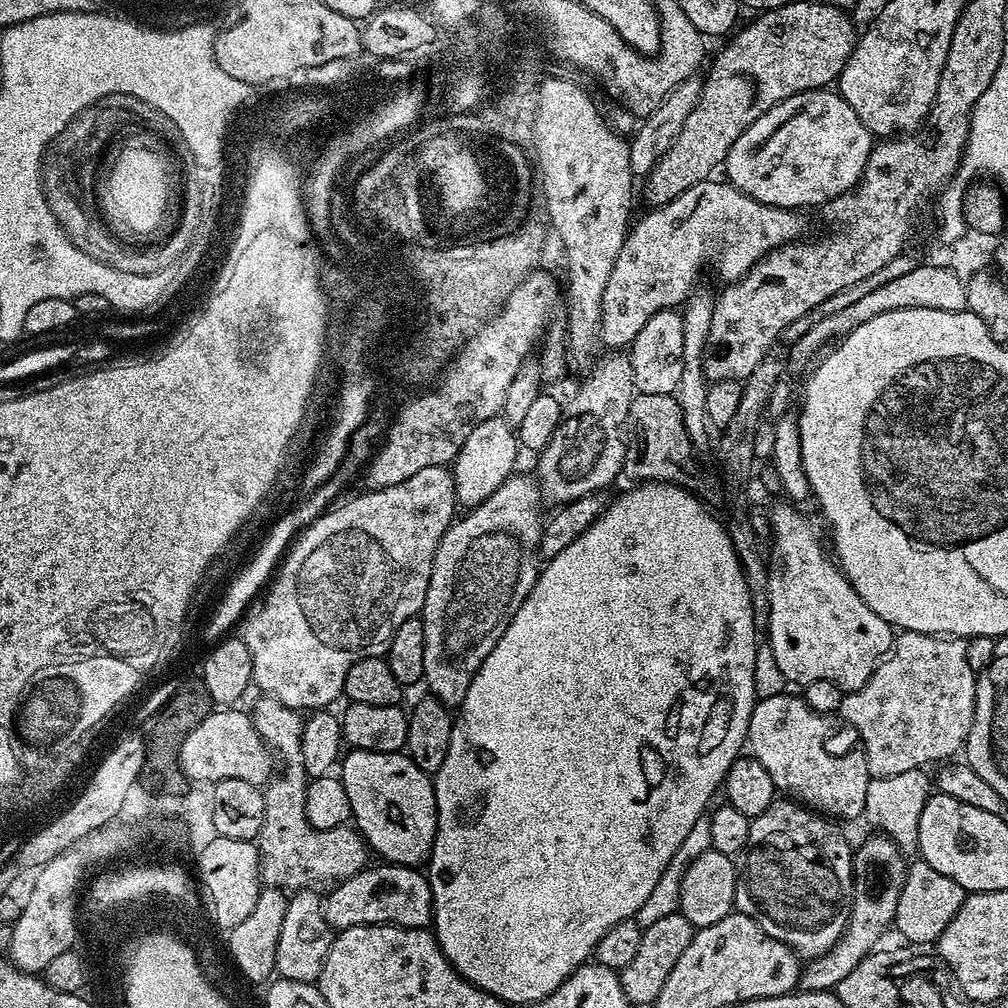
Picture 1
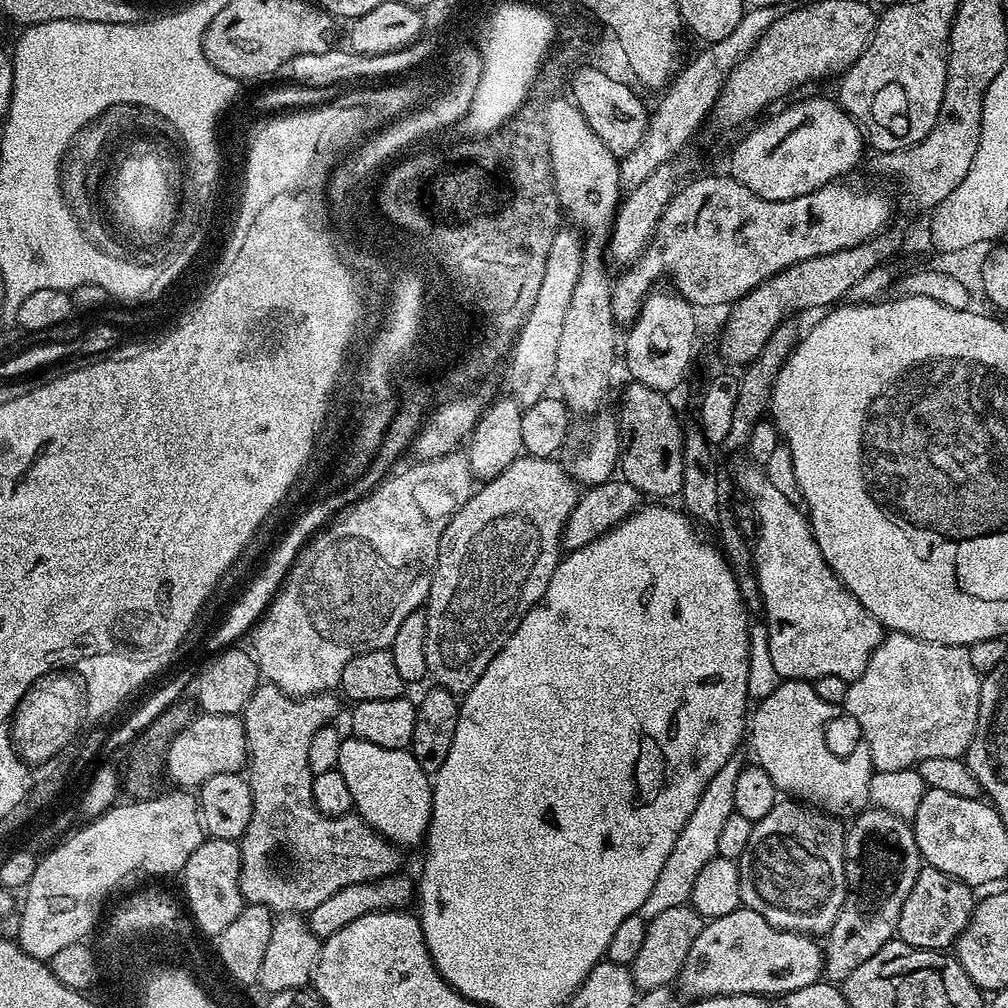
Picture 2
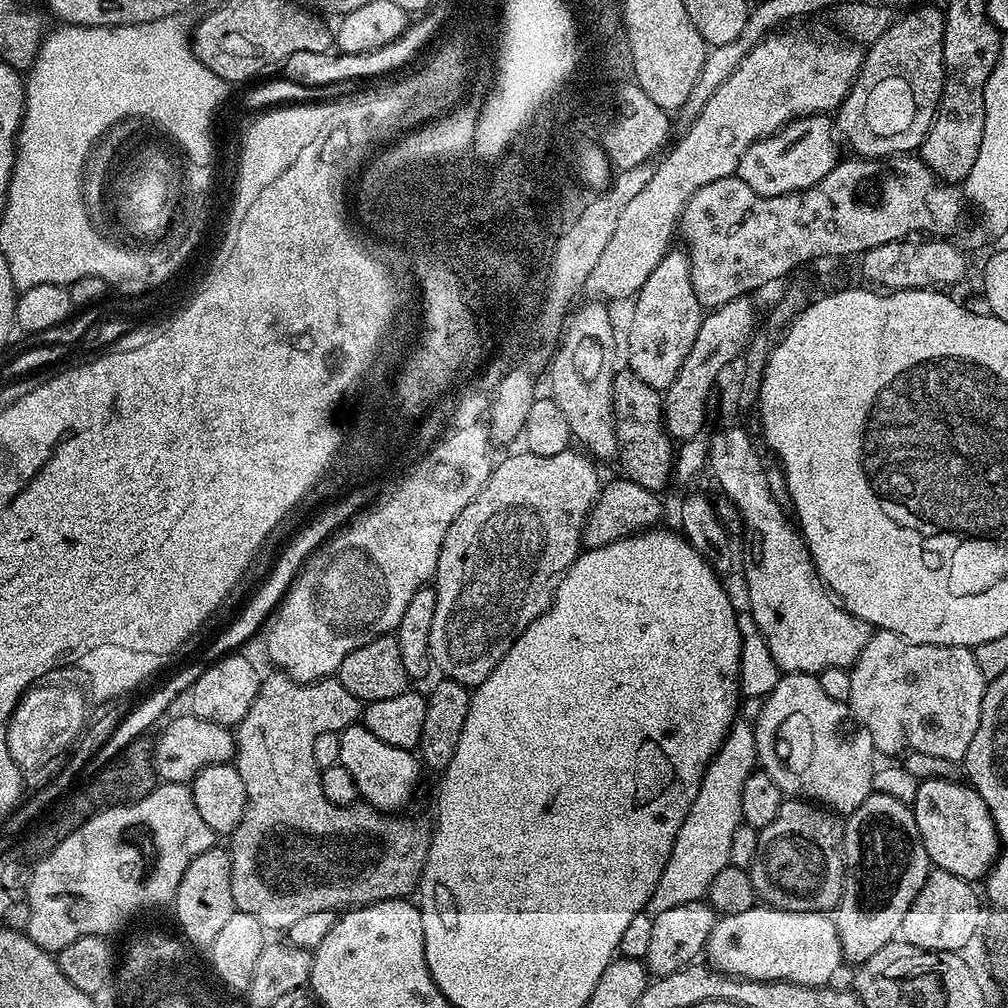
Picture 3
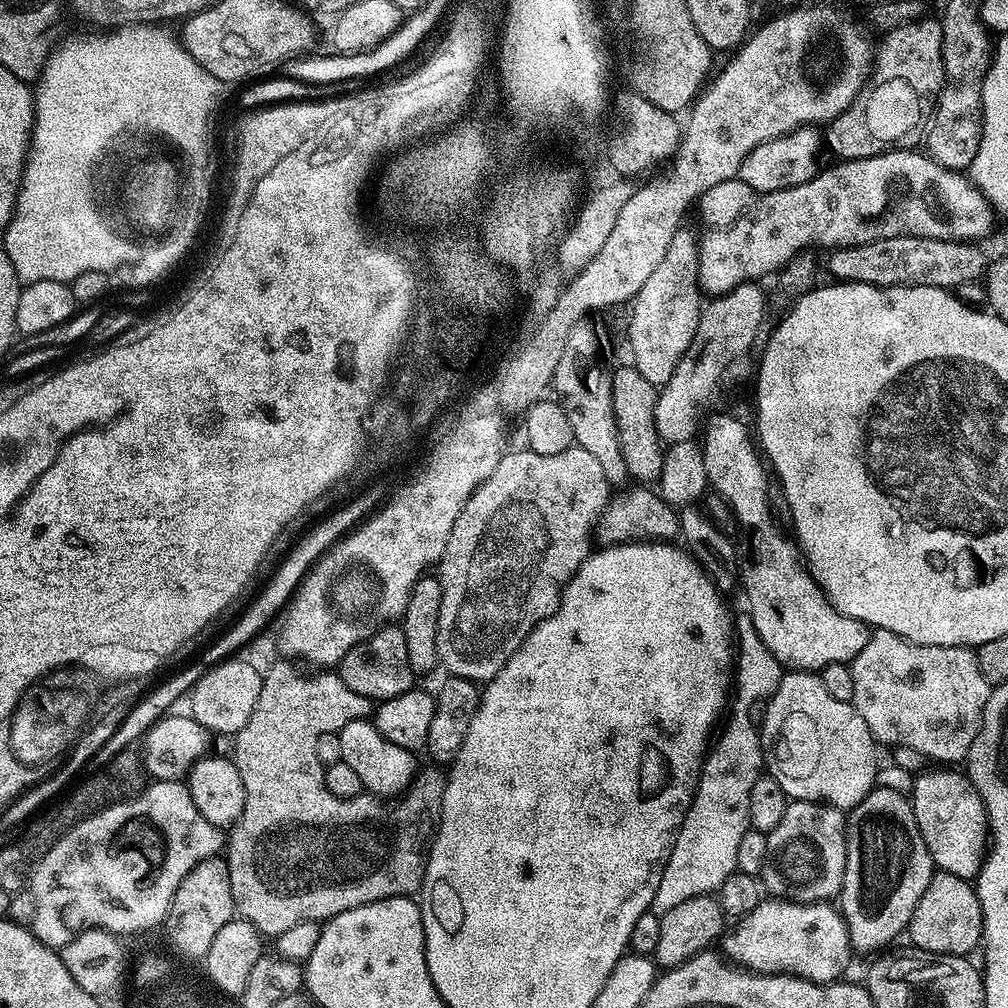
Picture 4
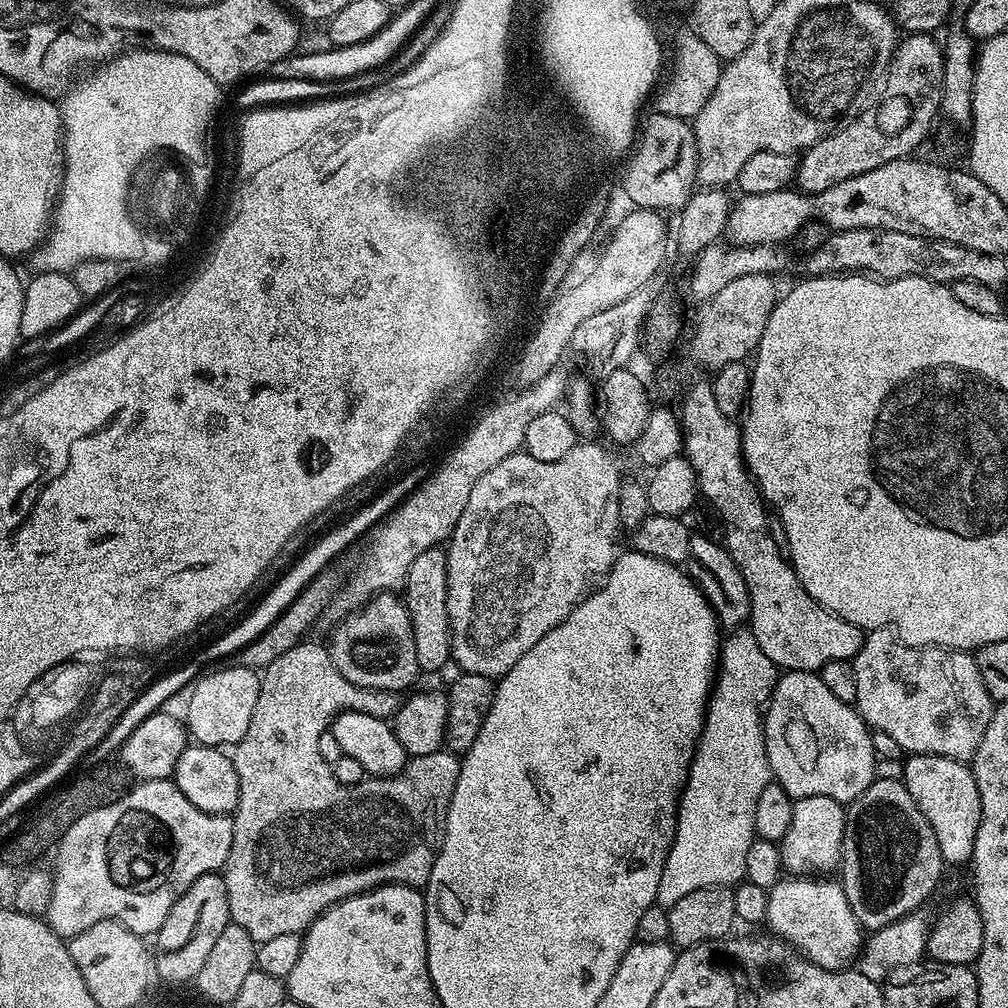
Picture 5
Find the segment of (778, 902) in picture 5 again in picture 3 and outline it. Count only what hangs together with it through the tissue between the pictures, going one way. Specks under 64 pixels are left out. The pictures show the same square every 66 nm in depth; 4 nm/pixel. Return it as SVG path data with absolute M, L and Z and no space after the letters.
M767 906L720 916L714 930L710 930L706 960L720 974L742 980L786 980L807 988L831 985L840 964L845 963L836 921L831 915L787 912Z

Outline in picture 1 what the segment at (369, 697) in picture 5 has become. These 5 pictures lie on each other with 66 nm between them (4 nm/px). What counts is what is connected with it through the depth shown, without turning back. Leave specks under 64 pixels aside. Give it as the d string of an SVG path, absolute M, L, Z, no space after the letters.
M261 695L259 697L260 701L257 702L253 708L250 708L250 715L254 726L258 730L261 740L264 741L265 745L274 753L276 751L275 759L278 761L280 759L280 773L278 771L263 785L262 791L264 794L264 817L262 818L262 830L258 837L258 847L260 850L260 878L261 881L269 888L282 888L287 890L289 893L295 894L297 892L302 892L305 890L316 890L321 886L319 884L328 884L327 886L335 885L341 880L350 878L354 874L358 874L362 869L369 867L370 859L370 849L367 844L364 842L364 837L356 831L355 827L345 826L342 828L335 828L334 830L314 830L314 826L310 826L310 822L306 818L306 786L308 785L309 777L304 775L304 767L302 766L302 730L304 729L304 720L302 719L301 713L295 708L286 706L282 702L278 702L272 696Z

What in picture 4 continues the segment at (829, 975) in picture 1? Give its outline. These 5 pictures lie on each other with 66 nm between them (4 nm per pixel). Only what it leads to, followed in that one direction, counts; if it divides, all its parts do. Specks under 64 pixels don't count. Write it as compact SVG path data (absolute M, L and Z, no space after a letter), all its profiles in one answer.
M873 787L872 792L847 813L846 831L846 870L838 897L838 911L848 923L853 949L857 953L872 952L875 948L884 947L899 932L901 935L907 929L918 906L918 898L922 898L922 894L926 894L926 886L930 886L934 865L930 850L926 850L922 830L918 830L912 801L898 789Z

